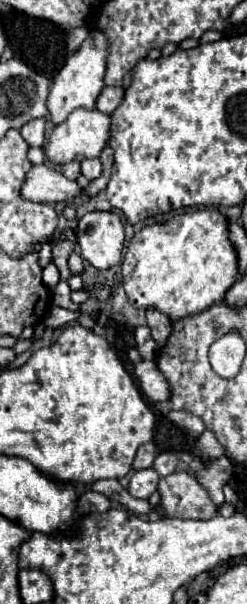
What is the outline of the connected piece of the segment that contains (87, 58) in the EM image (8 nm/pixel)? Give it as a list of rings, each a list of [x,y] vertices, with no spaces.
[[[89,32],[89,38],[81,44],[79,52],[71,54],[61,72],[55,76],[49,98],[47,98],[47,110],[49,110],[49,120],[59,126],[61,122],[67,120],[67,116],[75,108],[95,108],[95,100],[101,92],[103,84],[103,74],[105,74],[105,36],[101,32]]]

